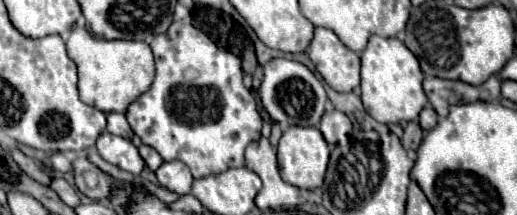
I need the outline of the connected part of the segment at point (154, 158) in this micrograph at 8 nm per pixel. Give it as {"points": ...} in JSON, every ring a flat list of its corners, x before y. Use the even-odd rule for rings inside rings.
{"points":[[142,144,138,150,140,150,140,156,144,158,146,166,148,166,152,172,154,172,154,170,156,170,156,168,162,164,162,156,160,156,160,154,158,154,158,152,156,152,152,146]]}

